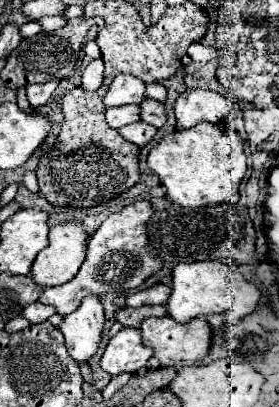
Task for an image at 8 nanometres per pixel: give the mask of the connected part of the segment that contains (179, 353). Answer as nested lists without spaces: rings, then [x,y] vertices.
[[[169,316],[165,318],[145,318],[141,324],[143,332],[143,344],[155,350],[155,358],[159,360],[161,366],[175,366],[177,362],[195,362],[205,358],[211,342],[211,330],[205,318],[195,318],[189,320],[187,324],[179,324],[171,320]]]

